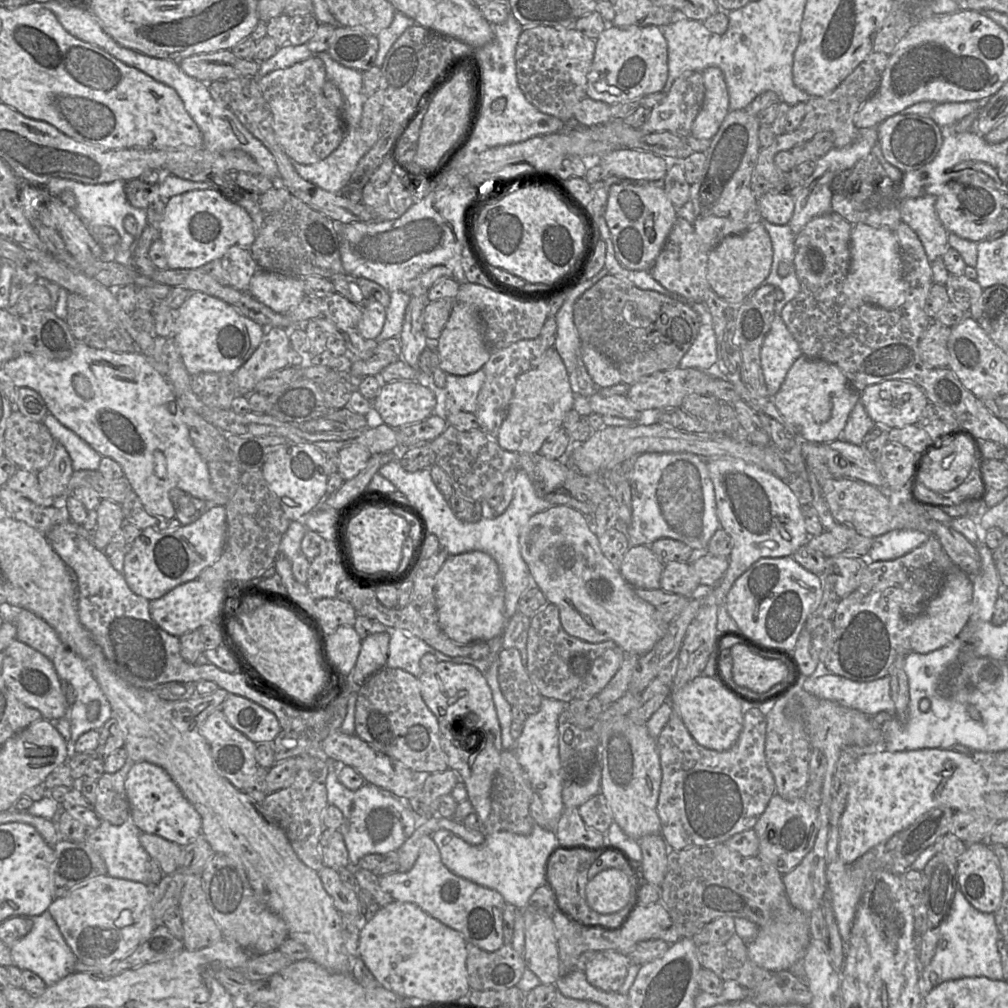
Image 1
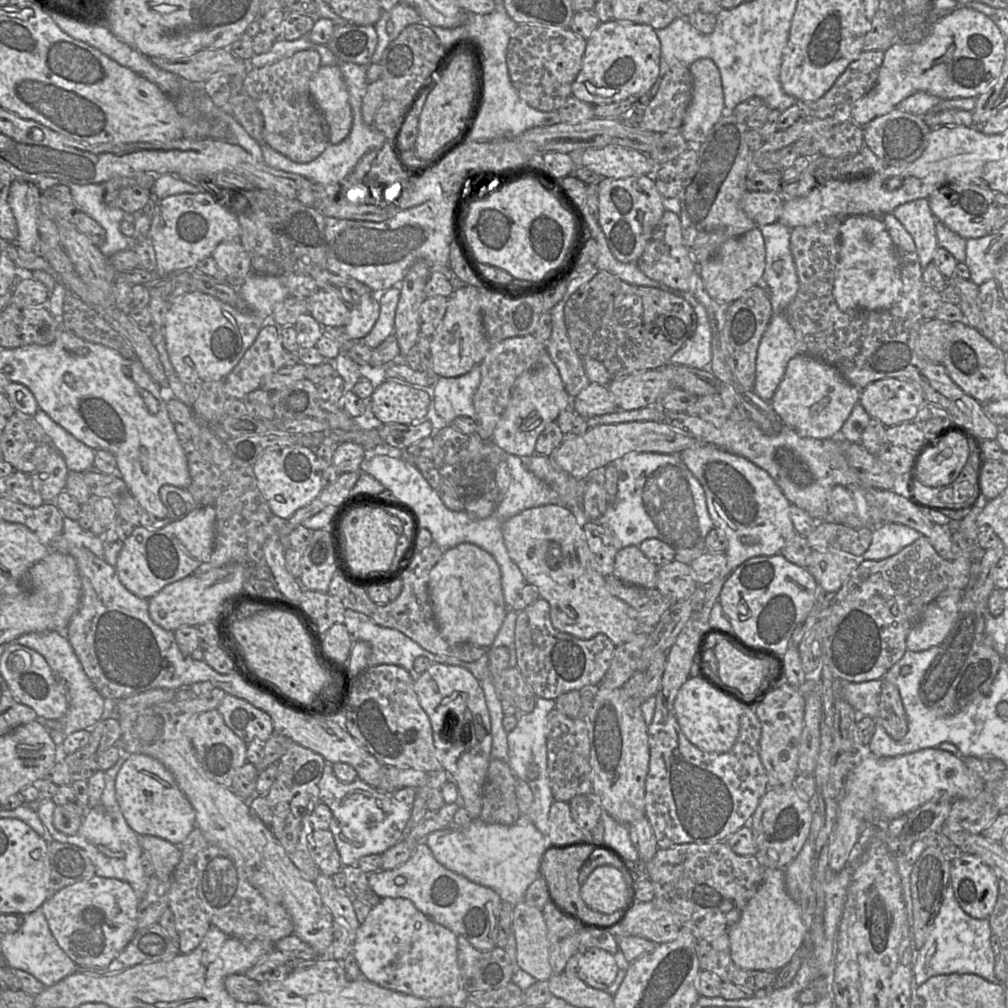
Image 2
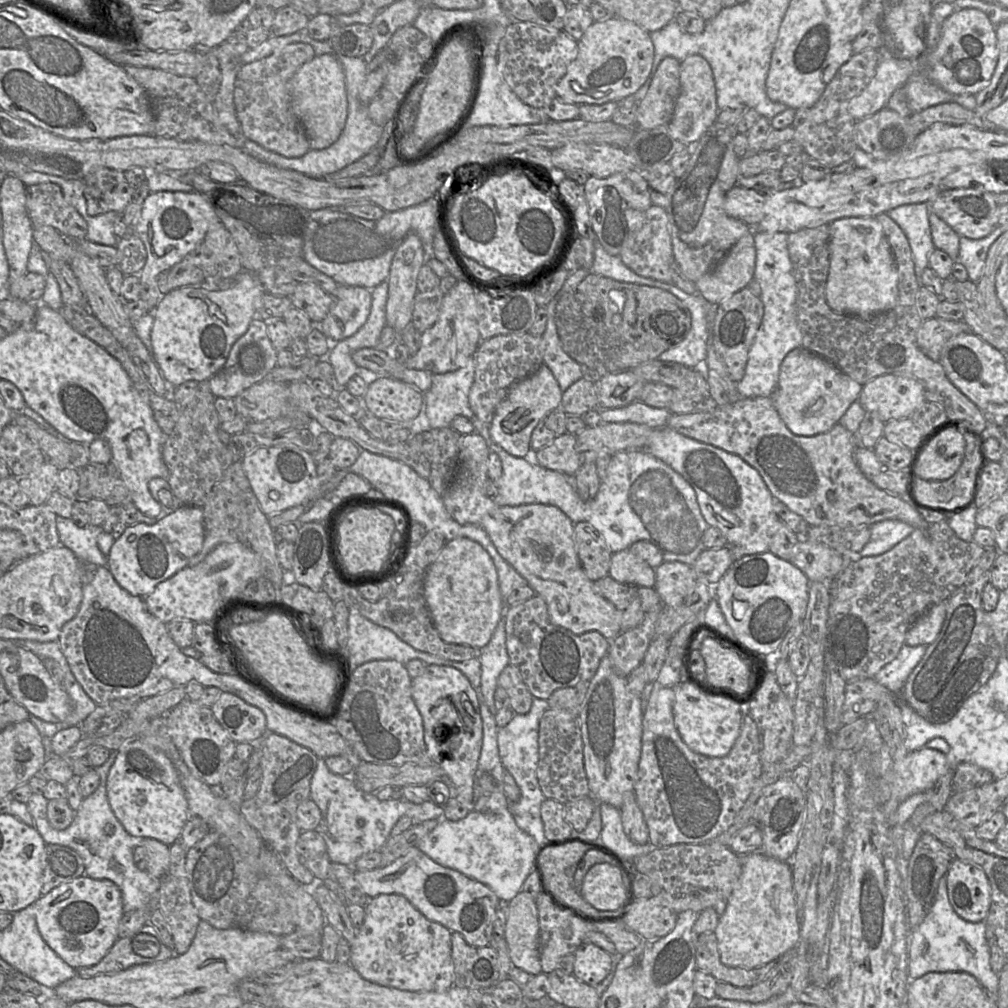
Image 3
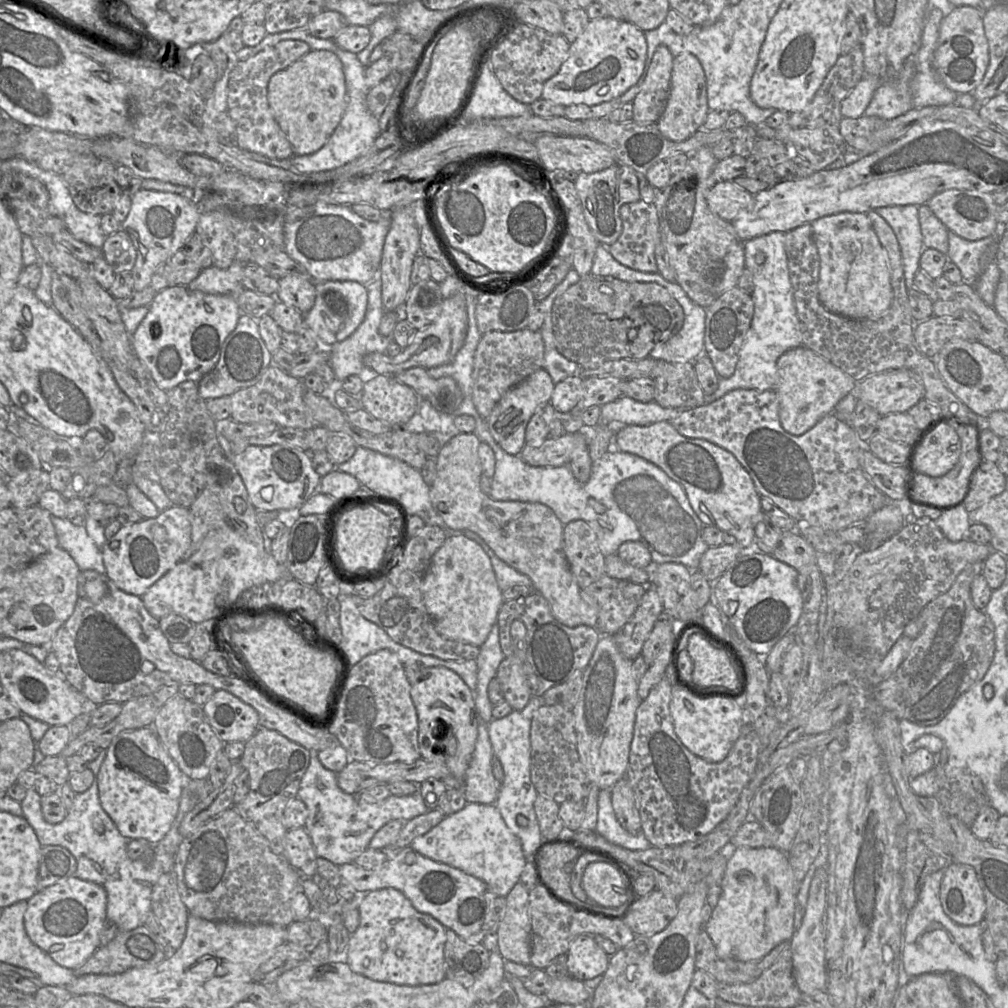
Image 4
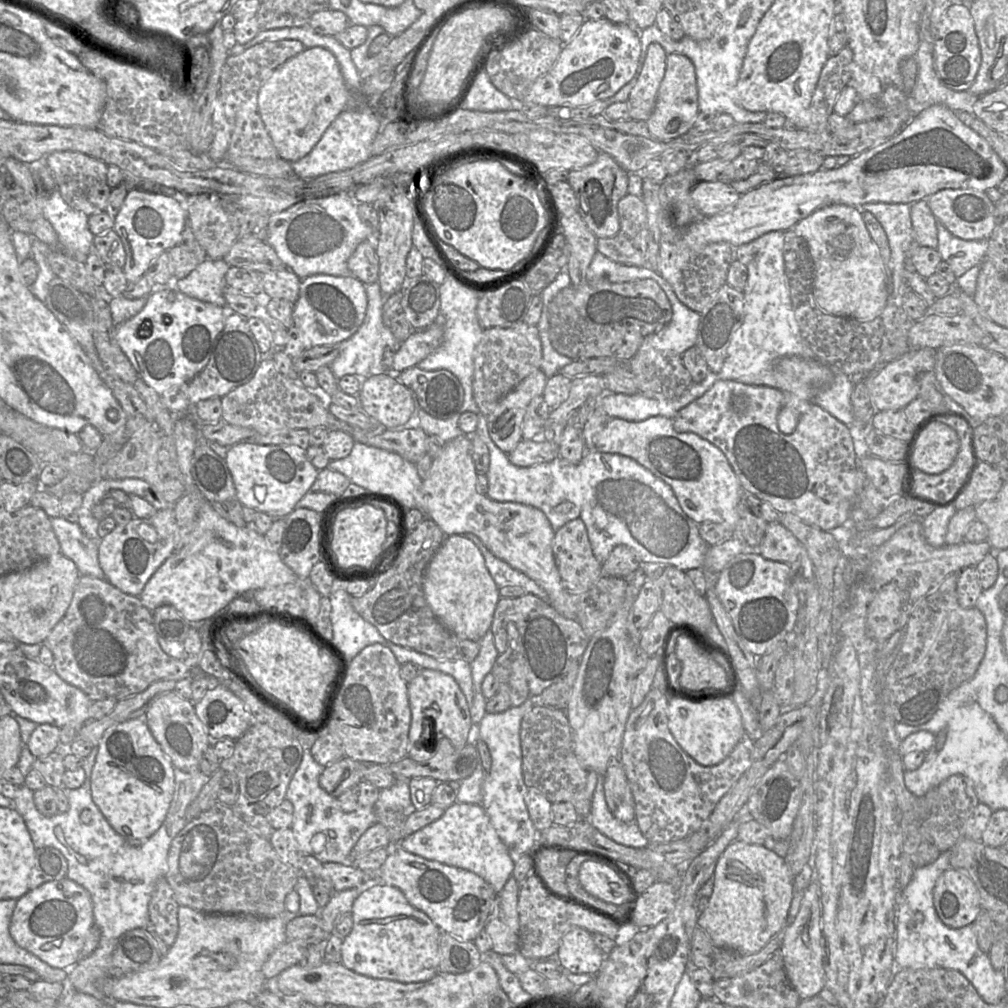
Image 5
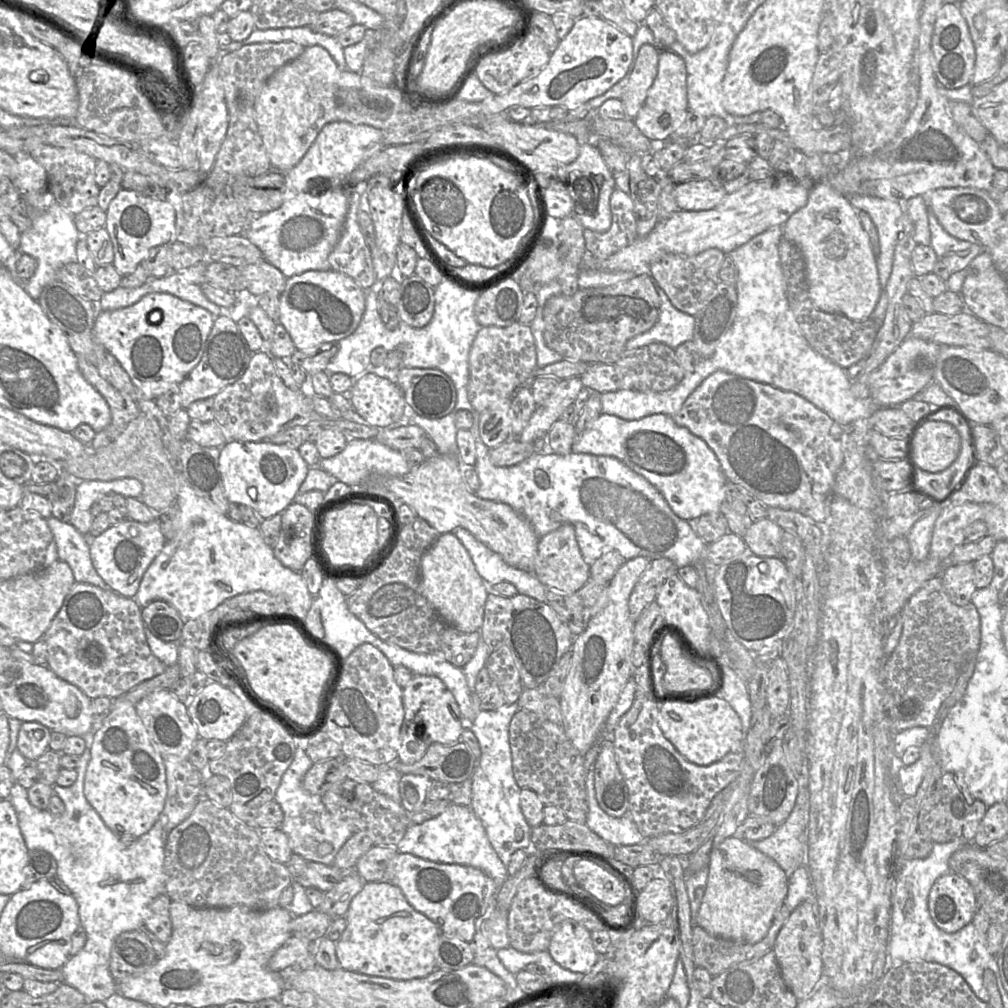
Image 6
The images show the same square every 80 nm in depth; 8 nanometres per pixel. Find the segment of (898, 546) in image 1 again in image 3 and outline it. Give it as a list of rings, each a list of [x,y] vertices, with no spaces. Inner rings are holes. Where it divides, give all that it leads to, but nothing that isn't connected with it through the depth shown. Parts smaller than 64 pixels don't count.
[[[883,520],[870,526],[870,540],[860,553],[850,556],[850,561],[862,557],[879,556],[907,538],[914,528],[898,520]]]

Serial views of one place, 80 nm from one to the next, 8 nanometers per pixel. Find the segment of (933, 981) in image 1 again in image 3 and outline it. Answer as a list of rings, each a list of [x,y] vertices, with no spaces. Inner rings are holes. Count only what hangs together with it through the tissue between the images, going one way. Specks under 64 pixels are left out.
[[[947,876],[939,882],[935,903],[924,921],[908,933],[908,979],[907,985],[914,979],[929,972],[962,971],[973,975],[995,998],[998,994],[999,978],[990,964],[990,948],[986,939],[986,923],[969,922],[954,911],[947,890]]]

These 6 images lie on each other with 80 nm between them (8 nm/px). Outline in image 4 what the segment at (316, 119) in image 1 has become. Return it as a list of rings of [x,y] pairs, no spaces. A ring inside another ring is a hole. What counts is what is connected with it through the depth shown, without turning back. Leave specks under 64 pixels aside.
[[[283,40],[237,63],[230,73],[227,86],[228,112],[235,124],[235,145],[271,159],[290,159],[294,156],[292,145],[269,106],[268,84],[275,73],[287,68],[310,50],[310,46],[302,40]]]

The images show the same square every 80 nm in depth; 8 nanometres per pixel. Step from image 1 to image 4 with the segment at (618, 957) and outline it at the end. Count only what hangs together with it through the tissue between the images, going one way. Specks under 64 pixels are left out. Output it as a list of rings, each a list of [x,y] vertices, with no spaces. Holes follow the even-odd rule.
[[[589,934],[577,936],[566,954],[569,973],[582,981],[603,975],[610,959],[610,956],[595,941],[594,936]]]

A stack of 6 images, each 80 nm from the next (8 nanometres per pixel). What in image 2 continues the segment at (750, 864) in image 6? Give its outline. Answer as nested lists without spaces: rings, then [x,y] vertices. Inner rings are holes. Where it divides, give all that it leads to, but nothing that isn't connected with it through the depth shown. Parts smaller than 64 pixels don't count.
[[[764,868],[763,879],[754,896],[741,911],[737,923],[727,930],[730,941],[730,954],[733,962],[745,970],[778,971],[784,967],[807,941],[807,928],[801,918],[798,903],[788,894],[785,887],[785,870]]]

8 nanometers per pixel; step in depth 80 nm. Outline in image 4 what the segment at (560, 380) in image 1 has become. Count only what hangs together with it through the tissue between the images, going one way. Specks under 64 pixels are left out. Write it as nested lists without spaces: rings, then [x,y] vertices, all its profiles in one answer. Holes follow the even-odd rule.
[[[541,368],[506,391],[496,403],[490,416],[486,419],[486,423],[493,439],[505,452],[513,456],[520,456],[526,445],[527,424],[540,405],[550,402],[554,386],[549,373]]]

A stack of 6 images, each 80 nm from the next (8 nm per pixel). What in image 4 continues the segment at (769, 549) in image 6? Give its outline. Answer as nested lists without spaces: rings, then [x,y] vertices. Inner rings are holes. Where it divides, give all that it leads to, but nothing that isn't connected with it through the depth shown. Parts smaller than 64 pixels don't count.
[[[784,531],[781,542],[772,556],[796,570],[816,565],[814,548],[797,532]]]

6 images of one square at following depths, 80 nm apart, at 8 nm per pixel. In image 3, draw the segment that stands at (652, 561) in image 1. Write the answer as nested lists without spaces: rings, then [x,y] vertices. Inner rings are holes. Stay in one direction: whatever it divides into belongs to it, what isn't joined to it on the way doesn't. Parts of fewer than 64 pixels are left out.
[[[630,552],[613,553],[608,575],[619,583],[654,588],[655,569]]]

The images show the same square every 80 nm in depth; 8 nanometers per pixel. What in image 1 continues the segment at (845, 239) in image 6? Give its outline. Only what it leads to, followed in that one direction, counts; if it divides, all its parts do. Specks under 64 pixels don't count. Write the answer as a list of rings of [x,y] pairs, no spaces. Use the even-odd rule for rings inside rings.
[[[863,223],[853,225],[850,254],[851,262],[843,284],[843,293],[853,304],[869,304],[885,310],[895,310],[904,303],[903,260],[893,231]]]

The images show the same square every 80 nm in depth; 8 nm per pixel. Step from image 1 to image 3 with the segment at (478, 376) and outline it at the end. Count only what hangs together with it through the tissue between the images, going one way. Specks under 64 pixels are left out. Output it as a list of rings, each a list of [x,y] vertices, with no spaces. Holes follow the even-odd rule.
[[[474,357],[458,370],[432,374],[432,385],[423,393],[425,414],[431,429],[451,427],[456,416],[479,419],[469,404],[469,392],[475,377]]]

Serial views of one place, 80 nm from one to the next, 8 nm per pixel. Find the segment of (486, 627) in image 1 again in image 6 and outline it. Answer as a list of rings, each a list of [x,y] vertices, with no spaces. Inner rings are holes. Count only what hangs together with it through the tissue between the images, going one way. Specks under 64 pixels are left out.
[[[454,533],[439,534],[421,558],[421,592],[446,623],[464,633],[478,631],[491,588],[477,572],[464,545]]]

